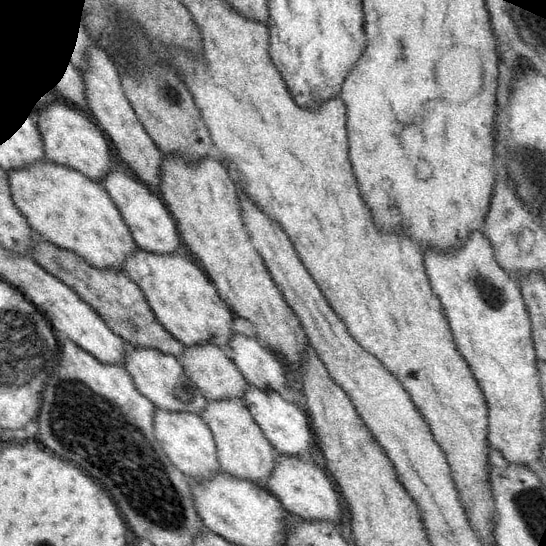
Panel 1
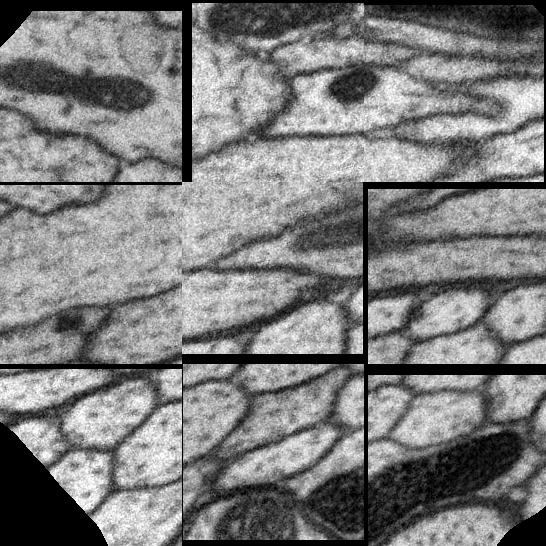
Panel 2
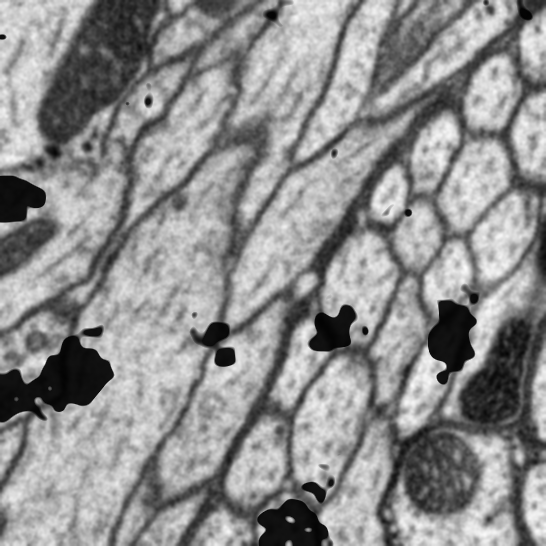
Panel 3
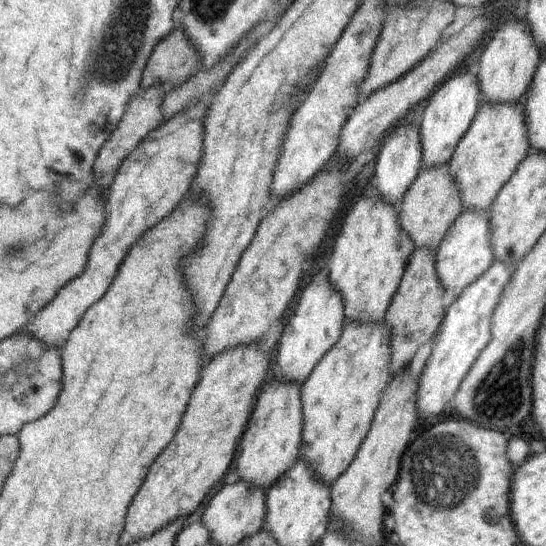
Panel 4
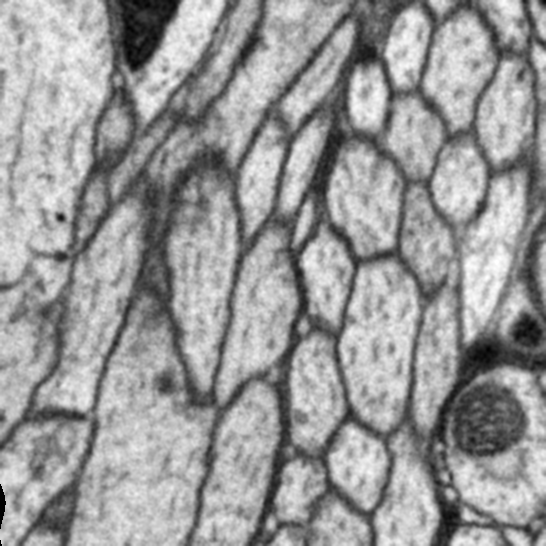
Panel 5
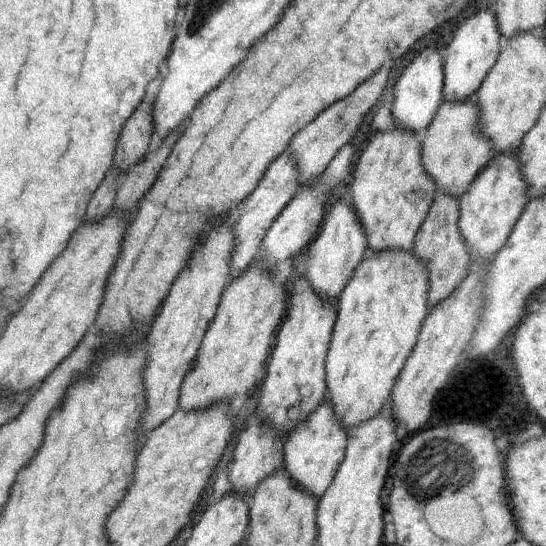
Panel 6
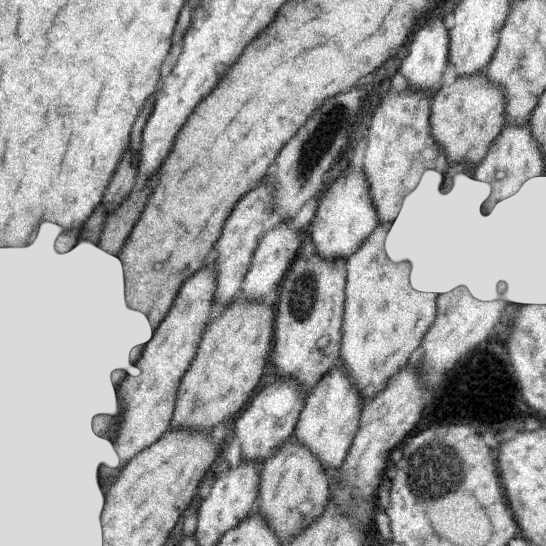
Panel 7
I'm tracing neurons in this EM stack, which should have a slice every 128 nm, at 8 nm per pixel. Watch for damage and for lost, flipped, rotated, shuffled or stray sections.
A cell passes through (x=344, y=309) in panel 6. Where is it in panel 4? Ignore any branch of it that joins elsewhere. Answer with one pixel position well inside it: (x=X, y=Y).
(x=339, y=401)

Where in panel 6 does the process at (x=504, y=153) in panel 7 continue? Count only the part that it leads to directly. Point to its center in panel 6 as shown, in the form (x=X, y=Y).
(x=488, y=209)

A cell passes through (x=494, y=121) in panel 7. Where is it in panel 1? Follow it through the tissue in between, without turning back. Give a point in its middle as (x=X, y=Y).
(x=217, y=376)

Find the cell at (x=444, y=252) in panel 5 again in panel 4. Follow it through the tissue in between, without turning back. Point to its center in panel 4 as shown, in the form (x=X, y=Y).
(x=417, y=310)

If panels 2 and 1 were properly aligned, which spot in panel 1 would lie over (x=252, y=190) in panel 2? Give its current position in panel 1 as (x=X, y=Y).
(x=335, y=231)

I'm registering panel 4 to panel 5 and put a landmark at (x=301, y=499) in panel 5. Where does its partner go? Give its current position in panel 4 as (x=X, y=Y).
(x=243, y=499)

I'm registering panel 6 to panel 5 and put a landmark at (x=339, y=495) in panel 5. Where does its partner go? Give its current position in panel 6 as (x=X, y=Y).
(x=281, y=504)

